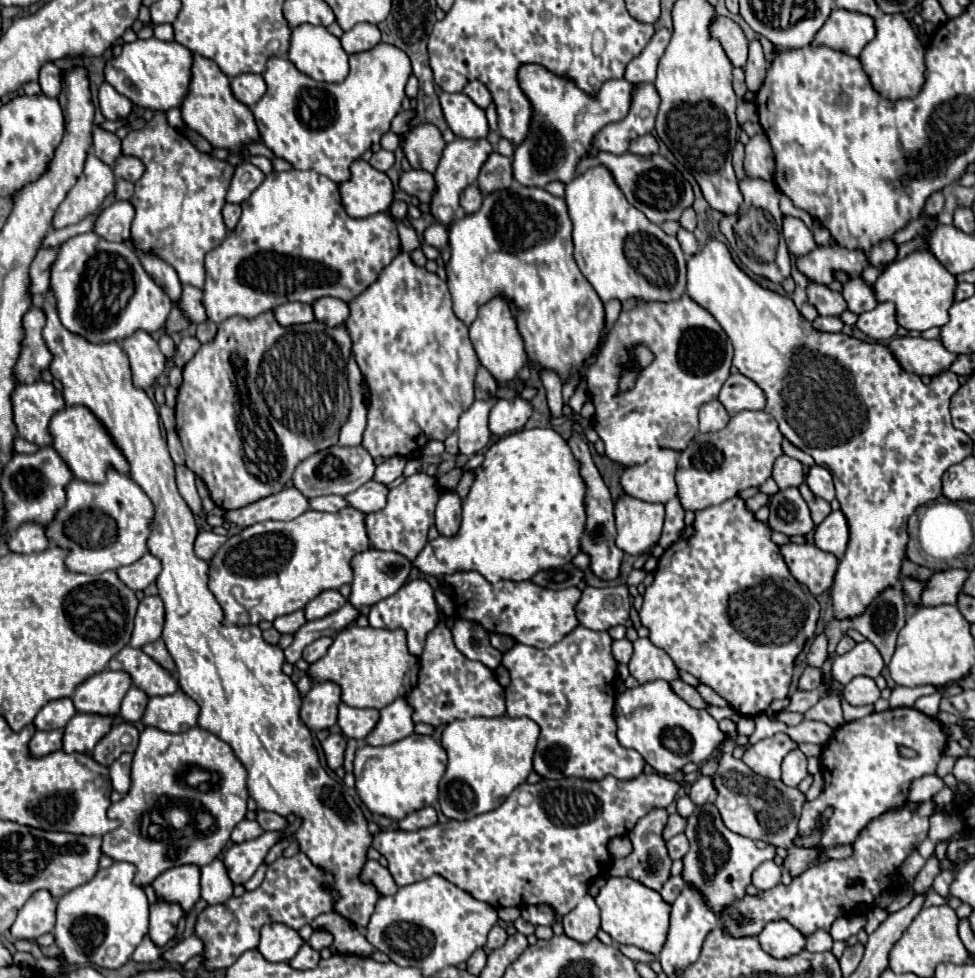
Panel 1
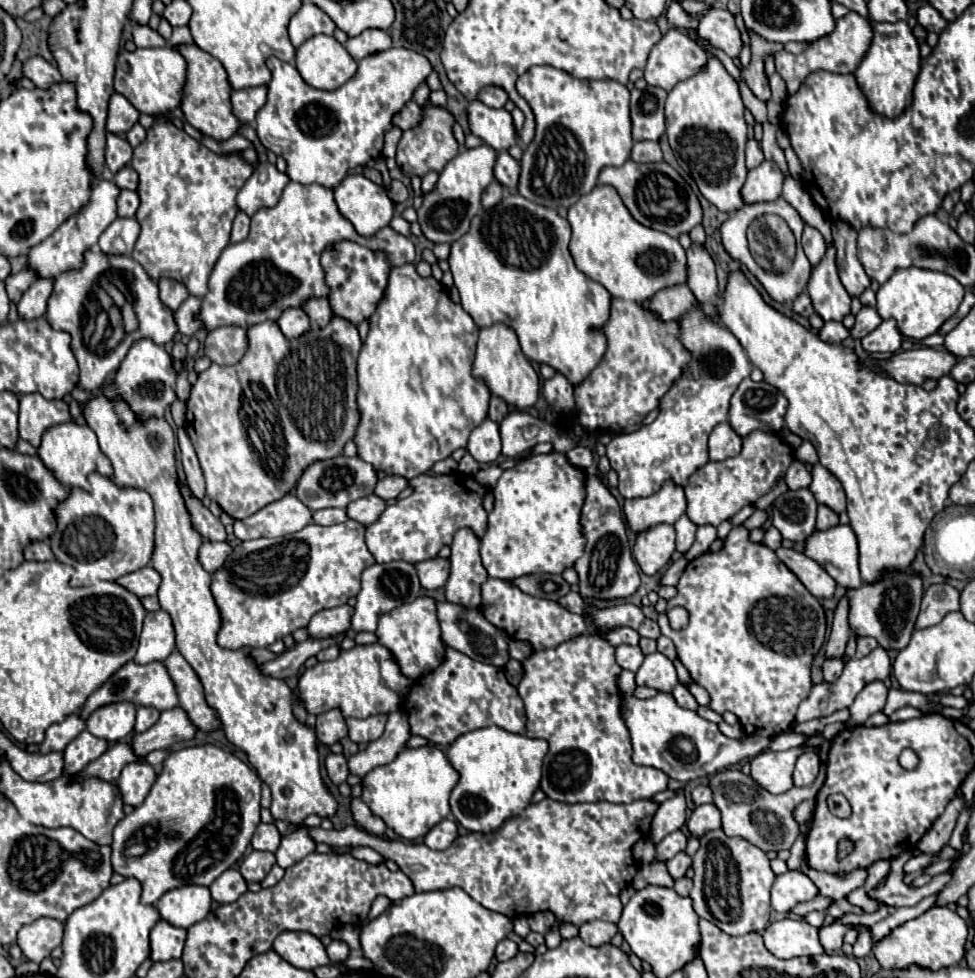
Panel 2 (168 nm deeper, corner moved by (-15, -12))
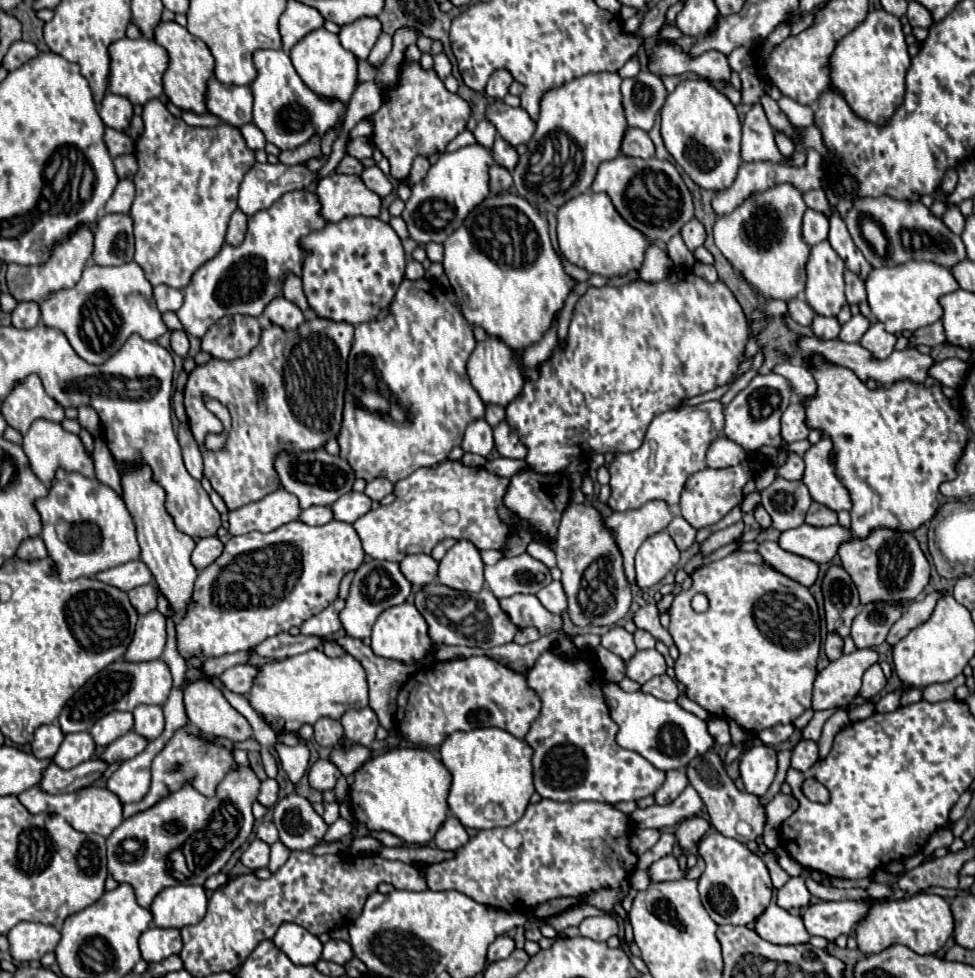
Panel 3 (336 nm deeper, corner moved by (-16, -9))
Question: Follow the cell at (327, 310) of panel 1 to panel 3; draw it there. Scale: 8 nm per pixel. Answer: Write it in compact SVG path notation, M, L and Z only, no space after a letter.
M288 274L288 278L284 278L284 290L282 290L282 296L290 302L294 302L300 310L308 310L308 302L306 302L306 296L304 296L304 290L302 290L302 282L300 278L296 278L296 274Z

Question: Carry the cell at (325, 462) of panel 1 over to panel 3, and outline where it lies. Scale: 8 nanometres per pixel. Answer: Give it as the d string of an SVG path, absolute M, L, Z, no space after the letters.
M324 448L320 450L310 450L310 452L300 452L300 454L288 454L280 452L274 458L274 470L280 478L280 484L284 490L294 494L300 502L300 508L310 508L310 506L330 506L334 504L342 494L352 490L354 484L354 472L346 460L340 456L328 454Z

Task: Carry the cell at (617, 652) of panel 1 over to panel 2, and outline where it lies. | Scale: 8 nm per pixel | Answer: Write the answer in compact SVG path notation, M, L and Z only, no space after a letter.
M619 645L619 647L615 647L615 659L617 659L617 663L619 663L623 669L637 673L637 671L639 671L639 665L641 665L643 659L645 659L645 655L643 655L643 651L641 651L639 647Z

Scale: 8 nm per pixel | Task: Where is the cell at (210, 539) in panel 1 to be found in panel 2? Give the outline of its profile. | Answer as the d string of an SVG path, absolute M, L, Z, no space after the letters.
M203 541L201 549L199 549L199 561L203 565L205 571L209 573L215 573L223 563L225 559L229 557L233 549L229 547L229 543L213 543L213 541Z

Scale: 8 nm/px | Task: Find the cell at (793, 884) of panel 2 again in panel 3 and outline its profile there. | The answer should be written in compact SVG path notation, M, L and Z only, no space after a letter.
M790 878L778 892L776 892L776 902L780 908L806 908L810 904L810 892L804 884L804 878Z

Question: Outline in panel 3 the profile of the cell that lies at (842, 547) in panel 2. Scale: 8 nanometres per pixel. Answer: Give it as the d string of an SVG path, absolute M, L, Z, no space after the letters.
M802 524L792 530L784 530L778 536L778 544L798 556L810 558L814 562L830 562L838 552L838 546L852 538L852 532L834 524L826 528L814 528Z

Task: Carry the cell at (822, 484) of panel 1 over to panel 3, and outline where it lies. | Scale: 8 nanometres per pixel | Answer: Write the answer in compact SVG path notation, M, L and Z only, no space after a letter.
M828 436L812 444L802 456L806 464L802 482L808 486L812 500L828 506L834 512L850 510L852 508L850 494L846 486L840 482L840 478L836 478L830 454L832 454L832 440Z

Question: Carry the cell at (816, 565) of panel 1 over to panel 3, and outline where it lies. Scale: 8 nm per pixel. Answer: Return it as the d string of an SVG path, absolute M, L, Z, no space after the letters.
M760 542L758 544L758 554L764 558L764 562L768 566L772 566L774 570L782 572L784 576L800 582L802 586L812 586L818 578L818 564L802 558L798 554L786 552L782 550L776 542Z

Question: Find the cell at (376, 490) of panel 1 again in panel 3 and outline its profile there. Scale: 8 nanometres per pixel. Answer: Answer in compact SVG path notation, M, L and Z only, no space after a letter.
M354 490L344 494L344 496L340 496L330 506L330 510L334 514L334 520L348 522L348 524L354 524L354 520L364 516L370 508L372 508L372 500L364 492L354 492Z

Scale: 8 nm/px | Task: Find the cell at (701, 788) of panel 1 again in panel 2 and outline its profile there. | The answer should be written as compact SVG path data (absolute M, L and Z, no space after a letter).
M707 803L707 805L699 805L691 819L689 819L689 831L691 835L695 837L701 837L705 835L707 831L711 829L719 829L721 827L721 821L719 821L719 809L715 809L713 803Z

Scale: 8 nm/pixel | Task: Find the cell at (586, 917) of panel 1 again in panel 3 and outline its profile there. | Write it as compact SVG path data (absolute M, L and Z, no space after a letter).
M592 916L580 922L580 934L590 940L606 942L610 936L618 934L618 922L612 916Z

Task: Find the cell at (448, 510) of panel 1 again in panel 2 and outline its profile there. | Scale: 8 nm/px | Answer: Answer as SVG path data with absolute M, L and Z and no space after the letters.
M459 529L451 543L451 575L445 585L447 601L477 609L481 605L481 583L489 577L479 557L479 539L471 529Z

